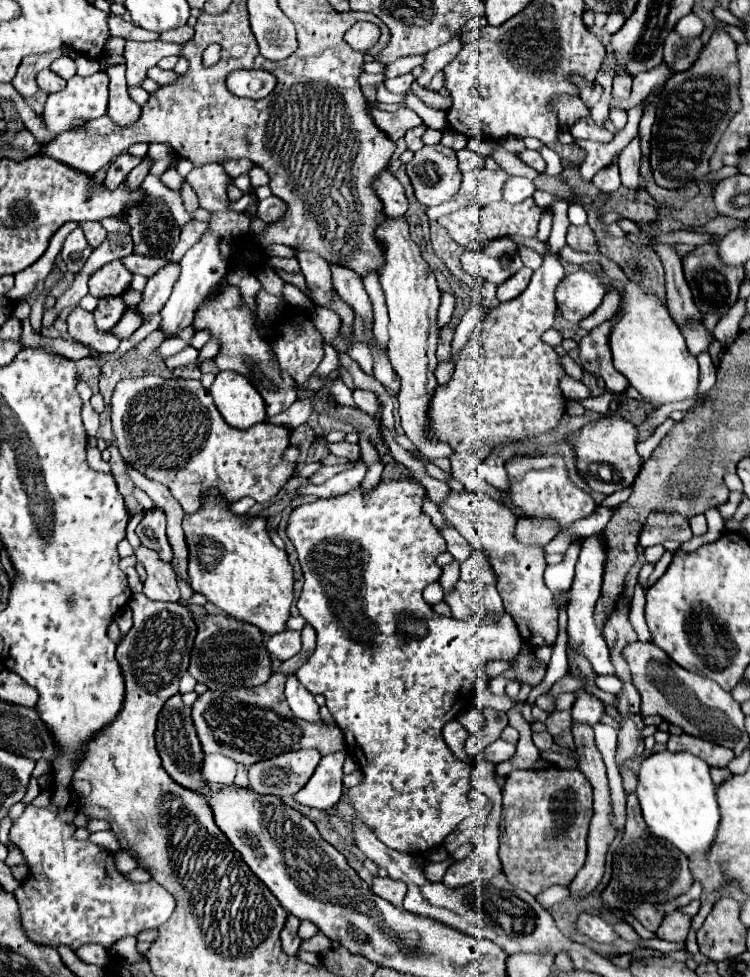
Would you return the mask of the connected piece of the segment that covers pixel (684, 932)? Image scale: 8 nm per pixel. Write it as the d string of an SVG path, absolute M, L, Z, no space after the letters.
M676 908L674 912L670 912L662 920L660 928L656 930L656 936L664 938L664 940L672 940L672 942L682 942L688 936L690 922L692 922L692 916L688 916L684 912L678 912L678 908Z

